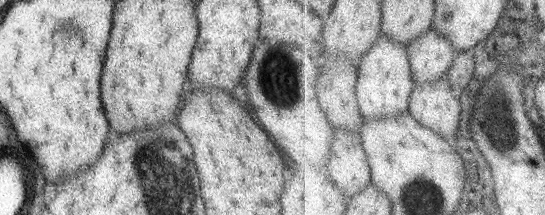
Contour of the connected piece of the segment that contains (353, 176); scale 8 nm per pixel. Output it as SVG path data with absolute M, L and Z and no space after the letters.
M337 130L331 172L333 180L343 190L349 190L353 194L359 194L367 186L371 186L371 164L361 134L353 134L351 130Z

